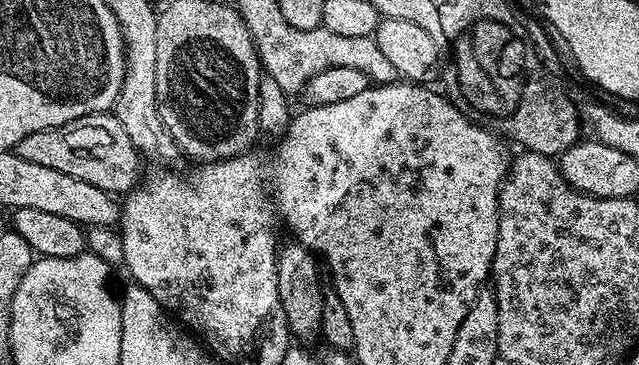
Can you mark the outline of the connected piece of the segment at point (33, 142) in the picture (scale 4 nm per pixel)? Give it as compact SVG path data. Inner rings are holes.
M112 112L85 114L68 124L44 128L24 136L16 147L18 157L31 164L44 164L44 168L56 168L76 180L84 180L111 196L125 196L138 185L138 150L128 140L124 124ZM119 194L119 195L118 195Z

